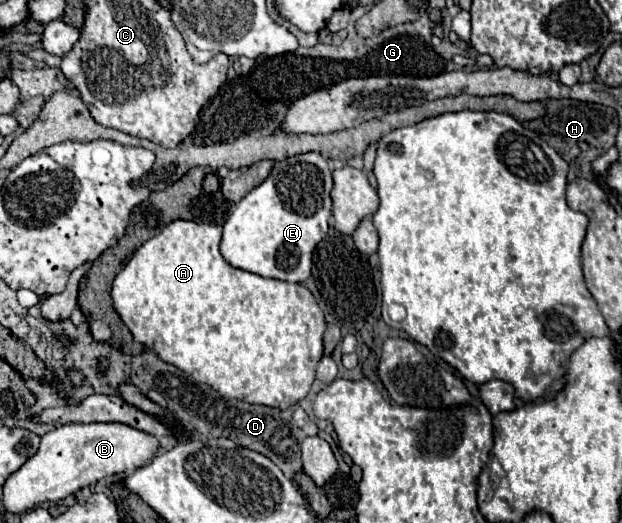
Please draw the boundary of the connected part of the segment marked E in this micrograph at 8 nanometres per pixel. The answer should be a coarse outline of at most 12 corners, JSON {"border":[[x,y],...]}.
{"border":[[317,152],[275,162],[227,218],[223,258],[311,276],[331,216]]}

